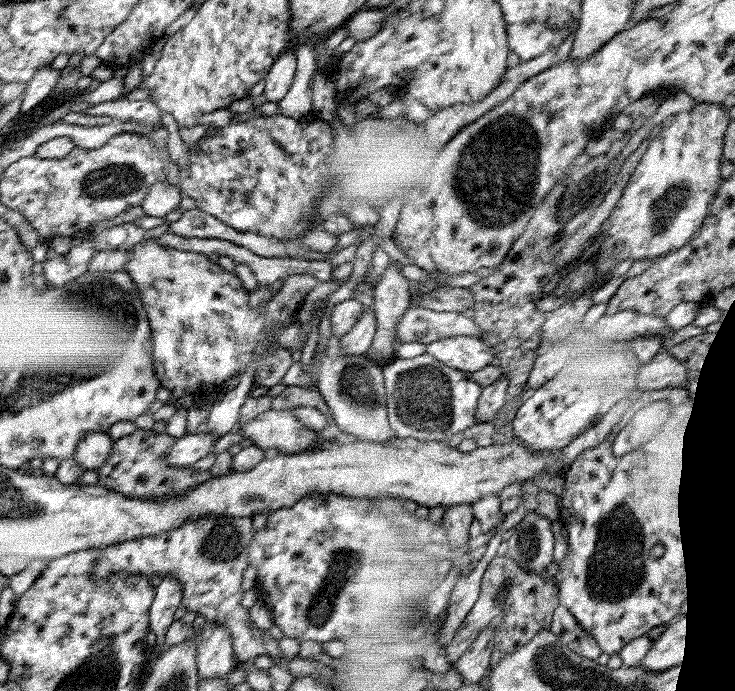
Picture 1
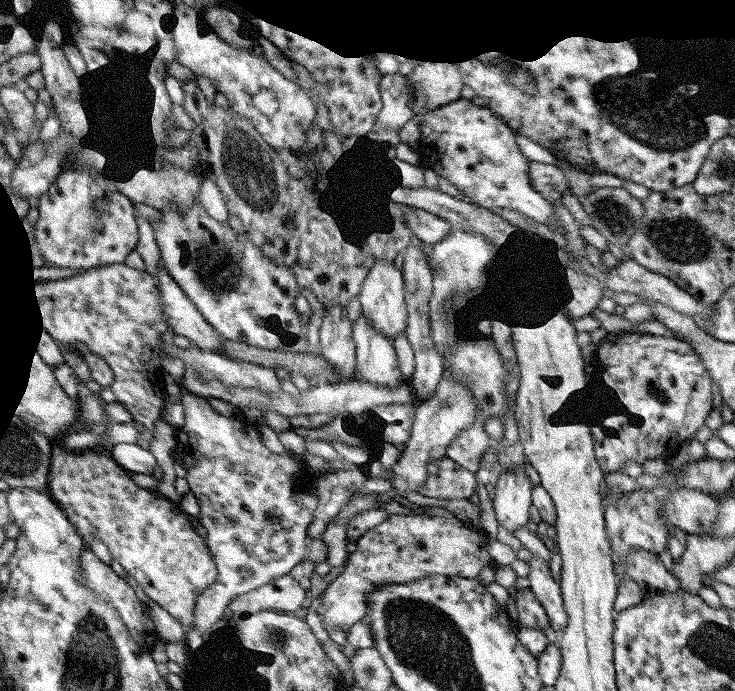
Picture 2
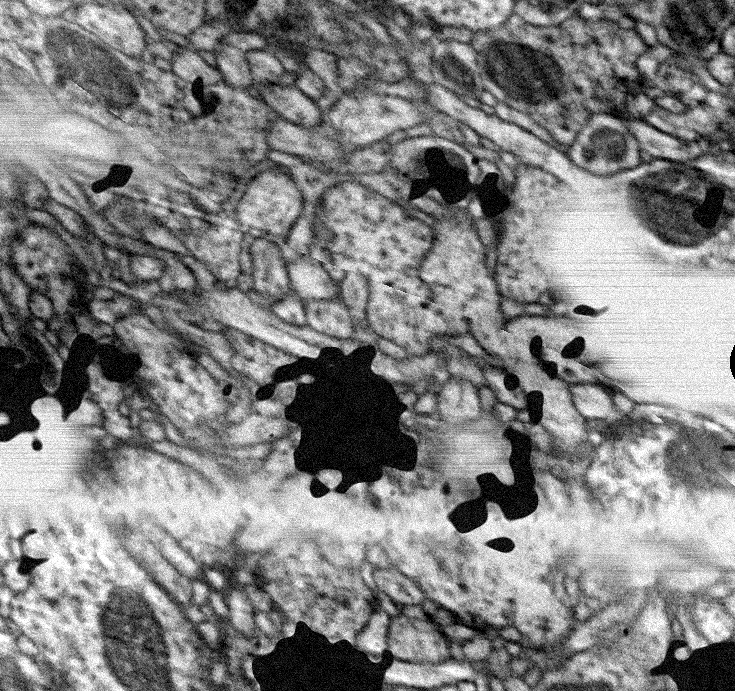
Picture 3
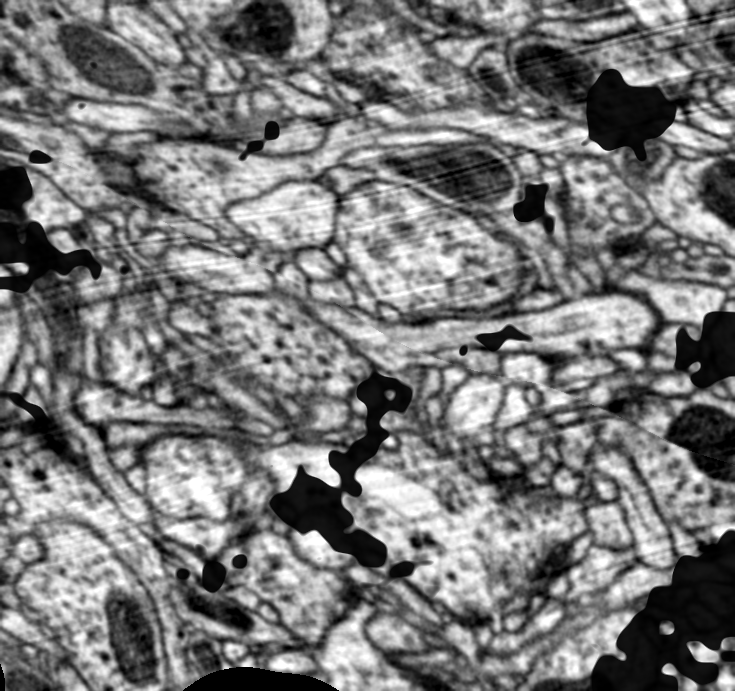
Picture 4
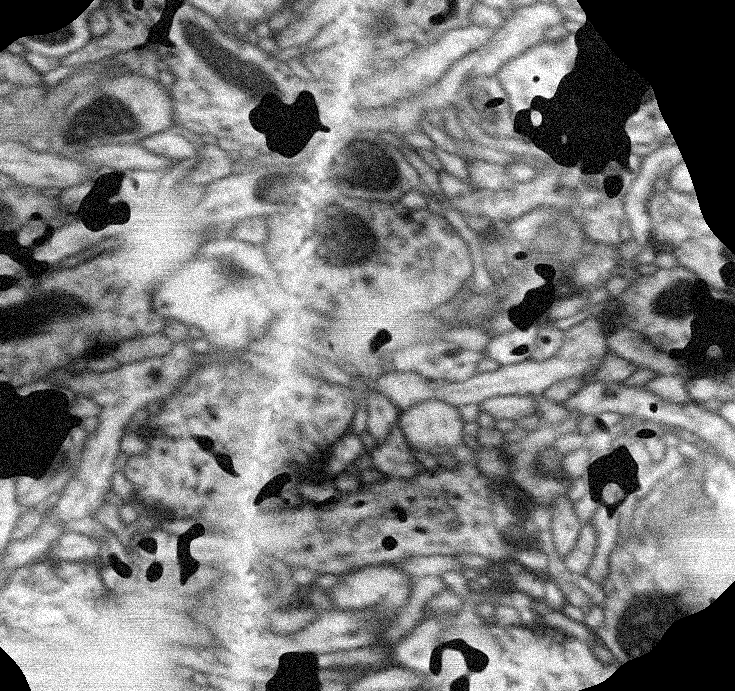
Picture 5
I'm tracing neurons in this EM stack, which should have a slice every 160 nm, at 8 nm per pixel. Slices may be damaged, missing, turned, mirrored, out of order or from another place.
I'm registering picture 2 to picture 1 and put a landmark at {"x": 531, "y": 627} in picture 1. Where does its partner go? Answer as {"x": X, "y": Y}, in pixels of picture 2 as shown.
{"x": 701, "y": 215}

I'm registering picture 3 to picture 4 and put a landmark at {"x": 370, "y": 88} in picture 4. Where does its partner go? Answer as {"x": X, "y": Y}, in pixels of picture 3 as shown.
{"x": 331, "y": 77}

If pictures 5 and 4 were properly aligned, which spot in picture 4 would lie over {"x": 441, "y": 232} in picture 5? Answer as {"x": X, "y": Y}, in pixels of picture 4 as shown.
{"x": 524, "y": 255}

